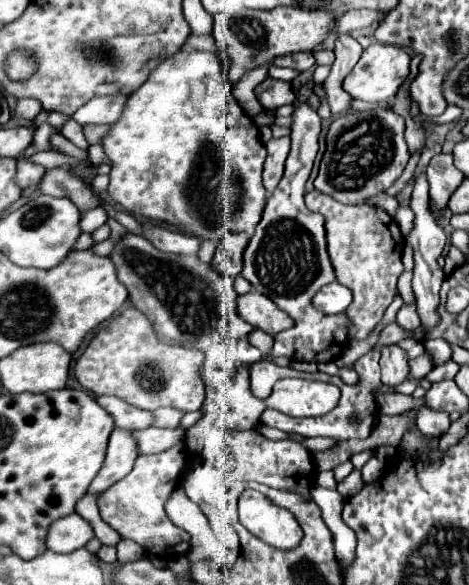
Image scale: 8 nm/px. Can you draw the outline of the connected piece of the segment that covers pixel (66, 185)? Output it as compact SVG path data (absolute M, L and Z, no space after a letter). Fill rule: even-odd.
M65 167L45 169L43 183L39 183L39 189L45 195L51 195L51 197L67 197L67 199L75 201L75 205L83 213L99 205L99 201L91 193L89 185L83 183L77 175L69 173L69 169L65 169Z

